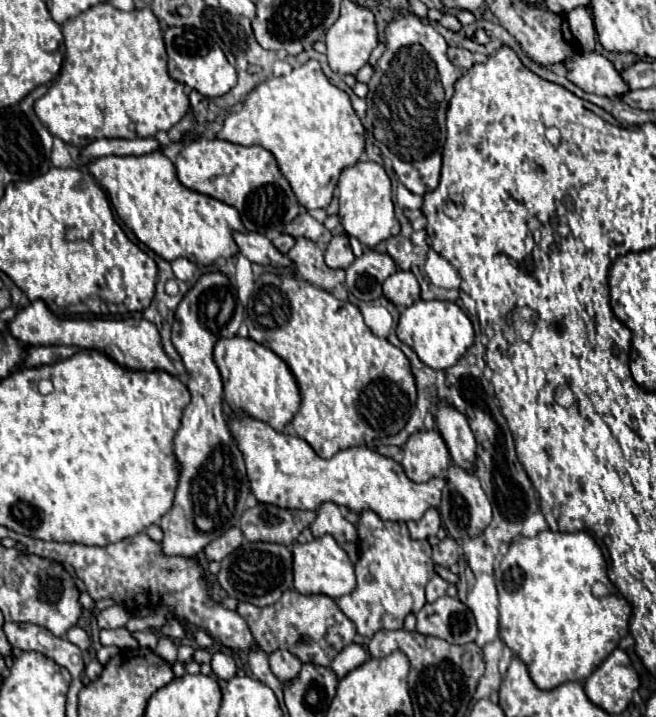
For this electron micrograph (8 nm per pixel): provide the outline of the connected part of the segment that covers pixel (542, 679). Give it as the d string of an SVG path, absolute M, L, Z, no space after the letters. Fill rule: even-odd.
M545 529L535 537L519 537L503 555L493 577L499 593L499 635L503 643L527 665L529 675L539 689L549 691L567 681L587 679L601 665L601 661L607 659L607 655L617 647L617 643L629 633L627 621L631 615L631 607L609 581L605 557L595 539L585 531L553 533ZM595 583L603 583L609 589L609 595L593 595L591 589Z

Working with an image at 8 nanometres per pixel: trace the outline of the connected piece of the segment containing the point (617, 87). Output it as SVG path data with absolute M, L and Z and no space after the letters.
M577 53L565 63L565 67L569 71L569 81L587 93L605 95L609 99L629 93L629 85L615 65L599 53Z

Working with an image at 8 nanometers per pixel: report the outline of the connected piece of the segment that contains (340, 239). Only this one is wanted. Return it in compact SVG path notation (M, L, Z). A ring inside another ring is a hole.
M345 233L333 235L333 239L325 247L325 263L331 269L347 269L353 263L353 251L349 245L349 237Z

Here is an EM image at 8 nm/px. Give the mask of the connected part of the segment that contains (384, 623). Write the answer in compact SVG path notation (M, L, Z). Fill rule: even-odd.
M363 511L359 515L357 523L357 537L359 537L359 561L355 563L355 575L357 575L357 587L353 593L337 599L341 611L355 623L357 633L361 637L373 637L381 629L401 629L403 621L409 613L421 611L425 605L425 585L435 575L435 565L431 561L431 545L427 541L415 541L411 539L405 523L393 523L393 521L381 521L377 513Z

